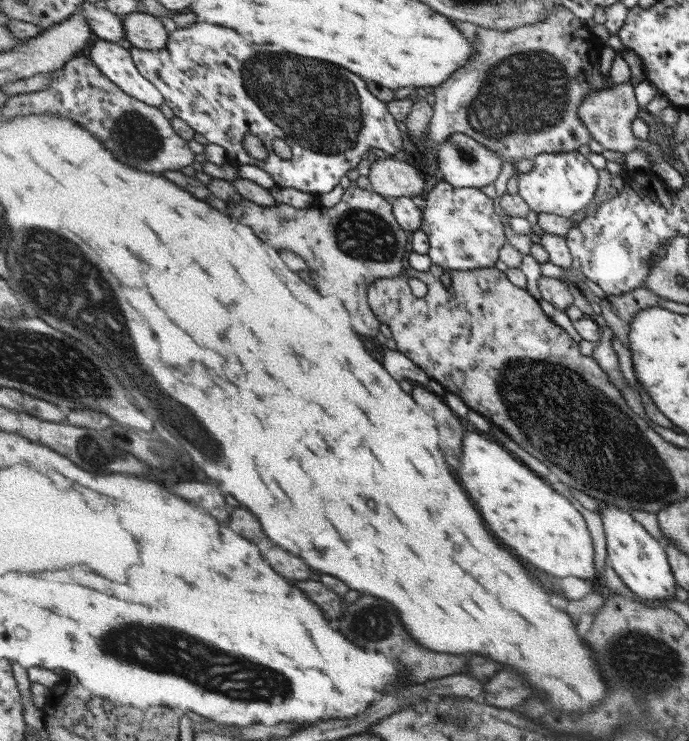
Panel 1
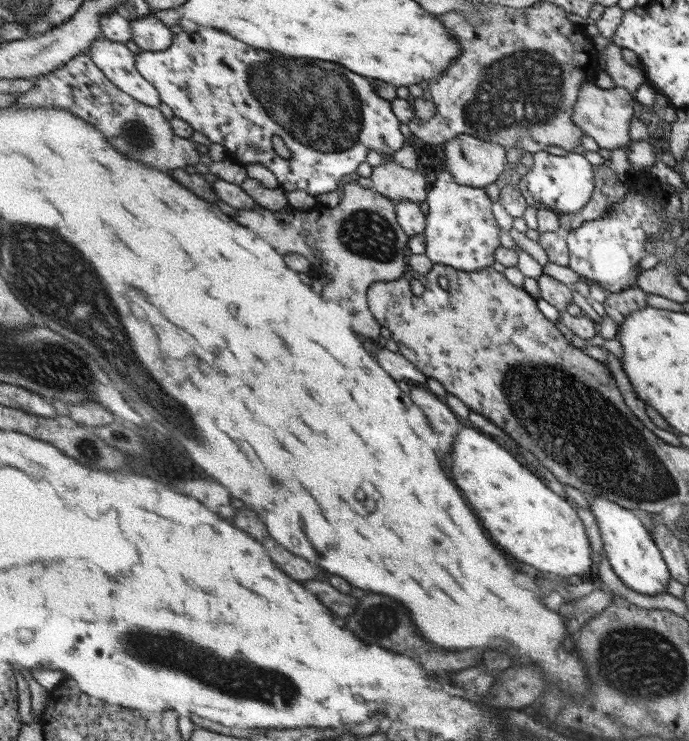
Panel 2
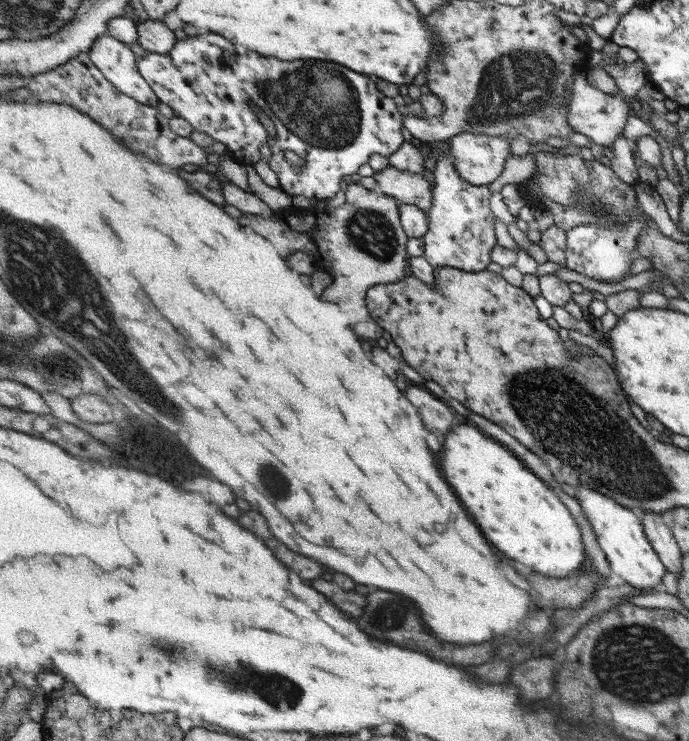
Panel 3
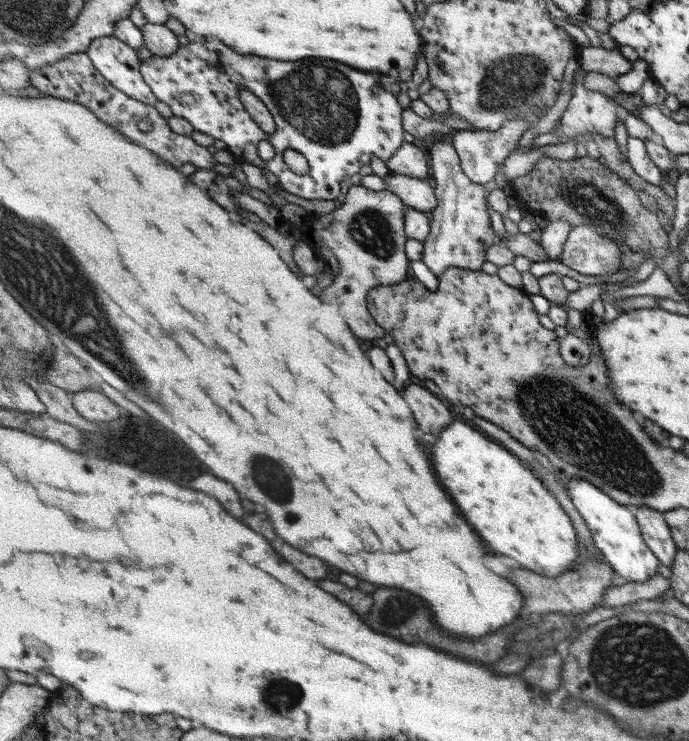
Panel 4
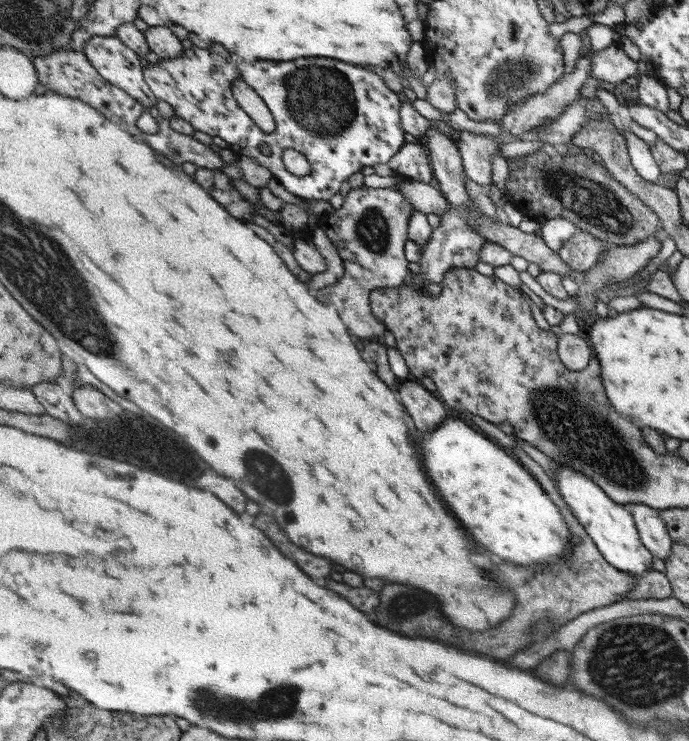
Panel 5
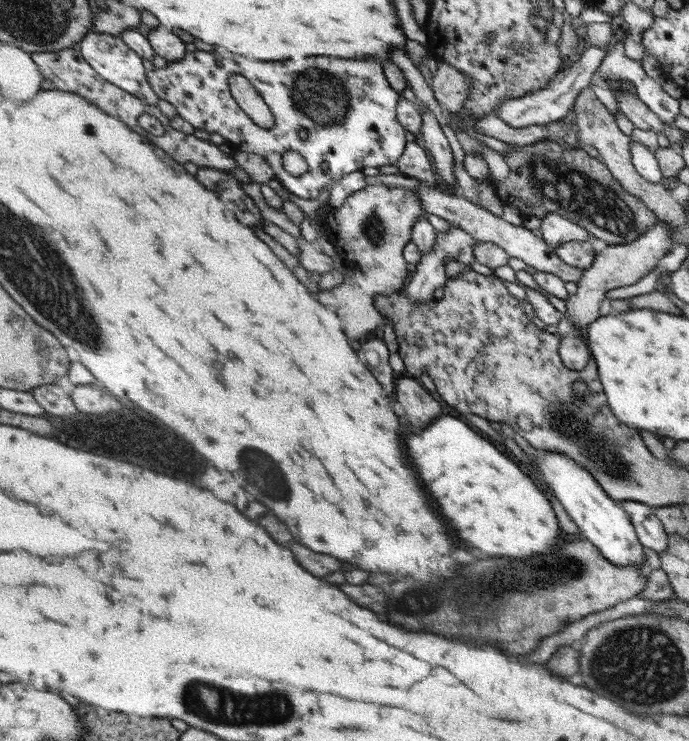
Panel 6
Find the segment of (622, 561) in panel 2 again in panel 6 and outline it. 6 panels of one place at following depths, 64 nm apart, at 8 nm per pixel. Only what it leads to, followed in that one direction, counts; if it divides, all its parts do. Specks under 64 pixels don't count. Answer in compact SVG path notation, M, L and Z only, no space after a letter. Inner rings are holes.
M541 452L541 458L535 466L547 482L547 486L551 488L553 496L561 502L571 520L577 524L583 536L601 552L603 558L607 558L611 564L619 568L641 570L643 562L647 560L643 552L645 546L637 540L637 532L631 524L627 510L621 508L619 502L611 500L587 470L577 466L575 460L571 460L569 456L557 456L551 452Z

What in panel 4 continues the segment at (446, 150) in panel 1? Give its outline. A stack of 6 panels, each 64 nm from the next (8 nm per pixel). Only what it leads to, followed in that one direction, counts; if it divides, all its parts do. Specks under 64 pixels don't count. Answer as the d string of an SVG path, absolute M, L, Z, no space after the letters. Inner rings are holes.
M513 120L513 124L505 126L501 132L471 132L471 130L461 130L459 134L451 136L451 144L457 148L459 158L461 158L461 170L465 172L465 176L469 180L473 180L475 184L483 186L495 180L497 172L503 172L503 162L509 160L509 156L513 156L515 146L521 138L527 124L525 120L521 120L521 124L517 124L517 120Z

